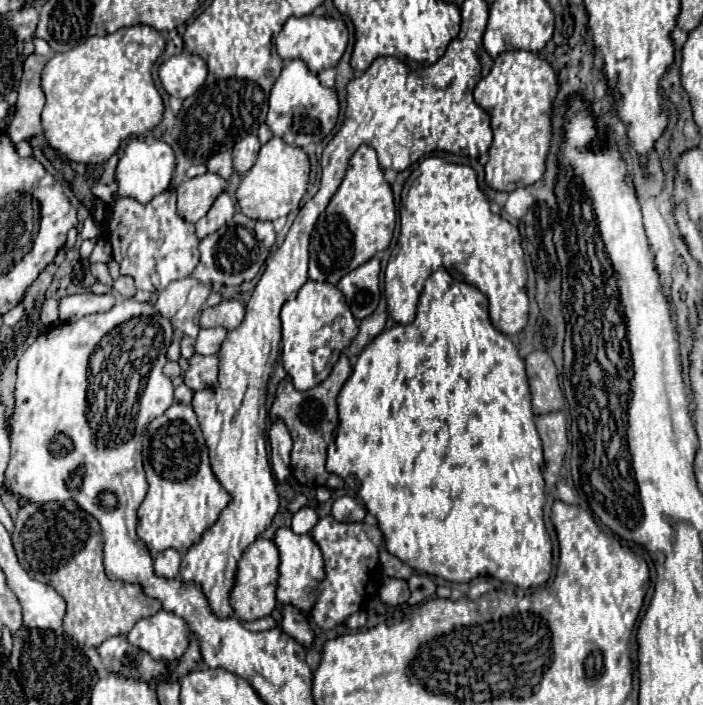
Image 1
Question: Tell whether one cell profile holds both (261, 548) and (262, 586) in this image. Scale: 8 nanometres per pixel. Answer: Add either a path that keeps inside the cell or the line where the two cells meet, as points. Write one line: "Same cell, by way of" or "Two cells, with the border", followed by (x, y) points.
Same cell, by way of (269, 556), (259, 570)

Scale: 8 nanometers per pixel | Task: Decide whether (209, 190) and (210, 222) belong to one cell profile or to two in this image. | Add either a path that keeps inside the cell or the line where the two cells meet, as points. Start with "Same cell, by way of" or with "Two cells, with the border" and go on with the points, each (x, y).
Two cells, with the border (195, 224), (196, 221), (199, 221), (208, 213), (214, 201), (224, 191), (230, 191)

